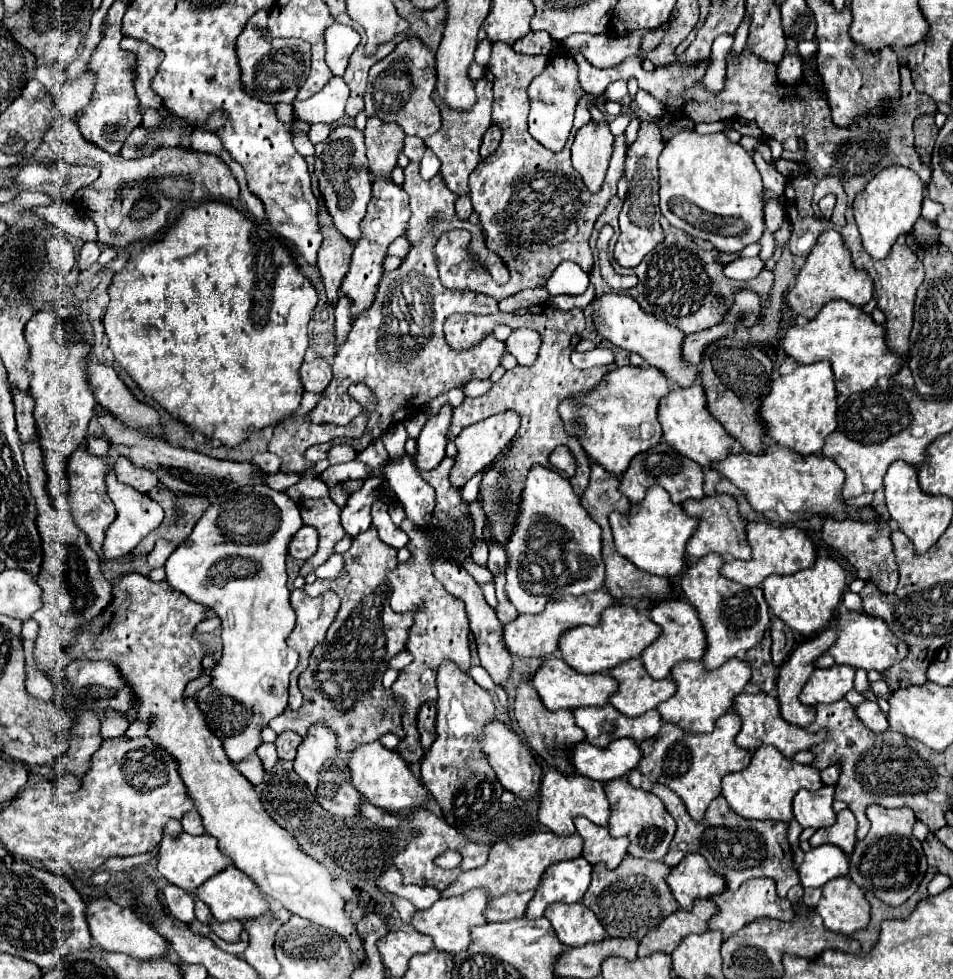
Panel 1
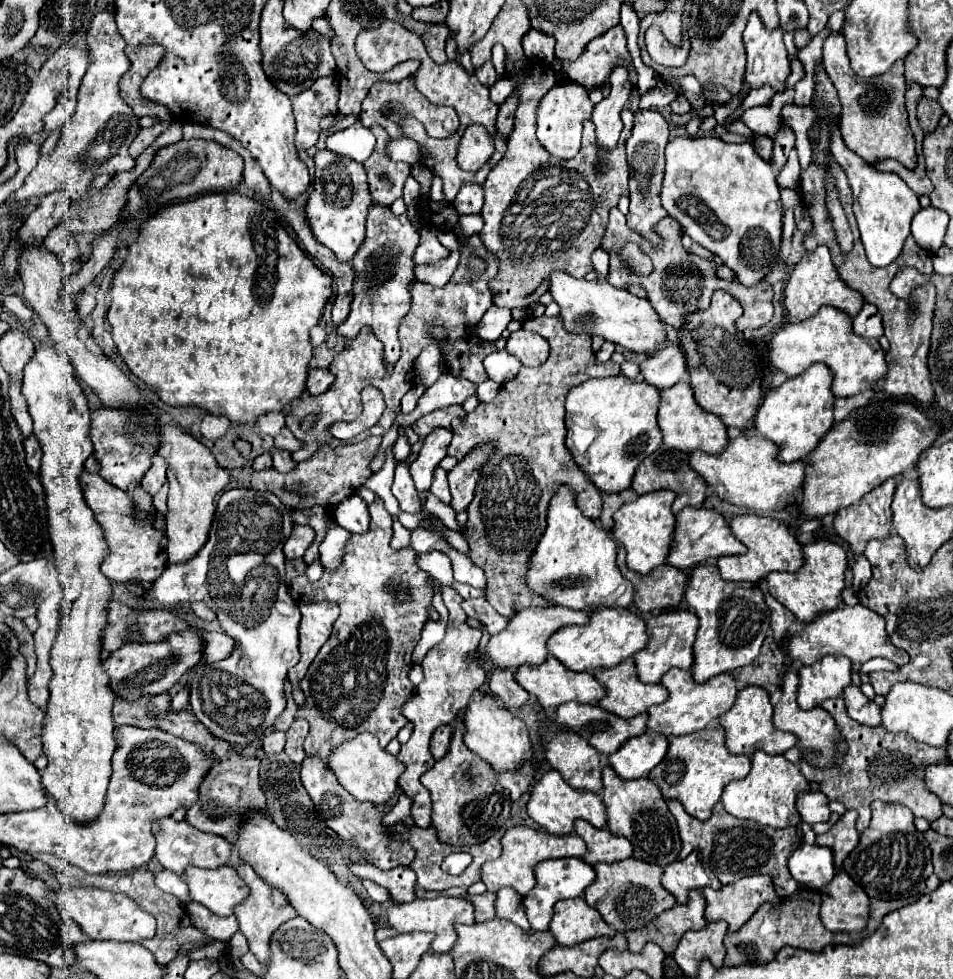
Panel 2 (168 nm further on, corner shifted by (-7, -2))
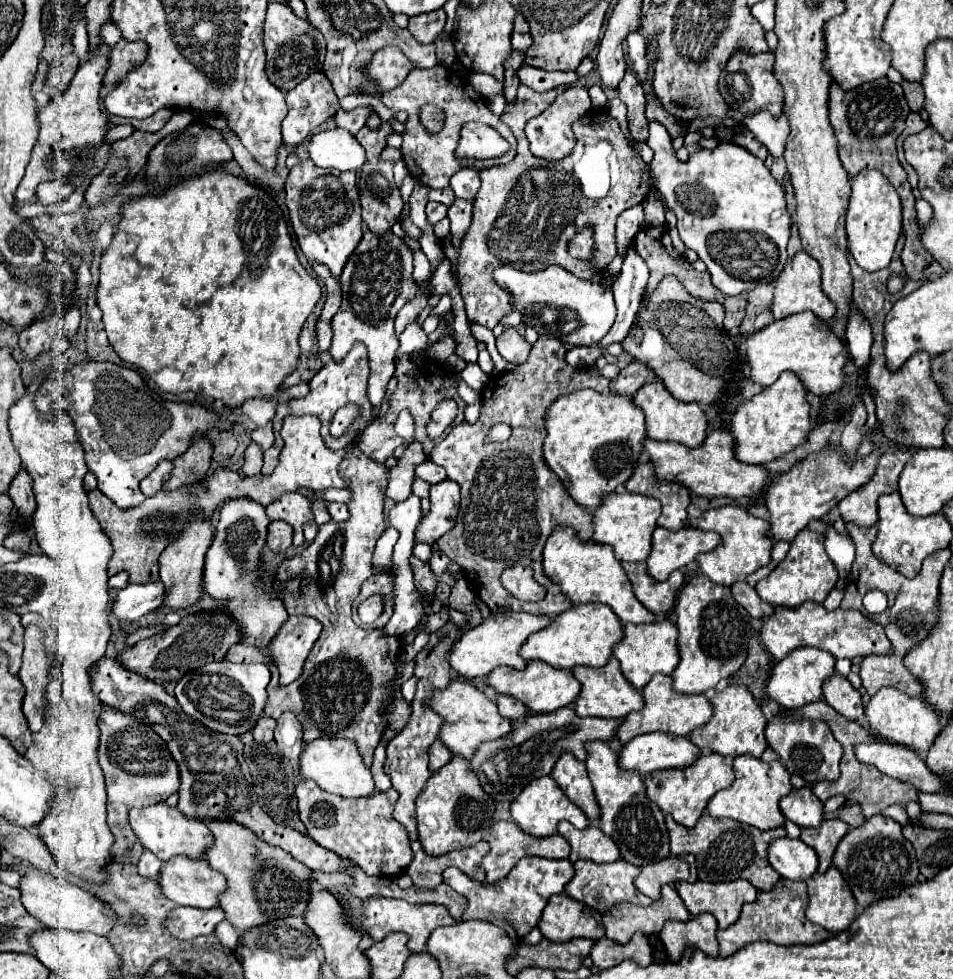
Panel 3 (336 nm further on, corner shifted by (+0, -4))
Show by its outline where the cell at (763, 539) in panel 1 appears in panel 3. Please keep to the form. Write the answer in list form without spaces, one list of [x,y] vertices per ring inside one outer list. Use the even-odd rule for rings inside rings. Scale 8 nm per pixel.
[[[728,505],[728,507],[708,509],[698,519],[688,521],[688,525],[690,527],[700,527],[700,529],[712,529],[712,531],[716,531],[722,537],[720,545],[714,551],[700,553],[696,557],[702,573],[710,581],[714,581],[718,585],[732,585],[734,581],[744,581],[750,573],[754,573],[760,567],[764,567],[764,565],[770,563],[770,551],[772,551],[774,541],[766,535],[768,521],[758,519],[758,517],[746,513],[740,507]]]

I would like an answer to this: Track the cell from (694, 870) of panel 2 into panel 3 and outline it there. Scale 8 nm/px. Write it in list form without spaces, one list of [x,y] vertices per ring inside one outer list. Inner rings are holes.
[[[664,857],[662,861],[644,865],[634,885],[650,899],[660,899],[660,887],[676,881],[696,881],[696,873],[690,869],[686,859]]]

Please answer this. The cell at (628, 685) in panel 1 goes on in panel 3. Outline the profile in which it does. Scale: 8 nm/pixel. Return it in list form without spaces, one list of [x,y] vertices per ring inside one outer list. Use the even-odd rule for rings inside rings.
[[[610,657],[608,663],[604,667],[592,669],[592,667],[574,667],[572,675],[580,681],[582,691],[578,695],[578,699],[574,701],[574,711],[580,717],[616,717],[622,719],[632,711],[640,711],[644,707],[642,701],[642,693],[636,691],[622,675],[620,671],[620,663],[616,657]]]

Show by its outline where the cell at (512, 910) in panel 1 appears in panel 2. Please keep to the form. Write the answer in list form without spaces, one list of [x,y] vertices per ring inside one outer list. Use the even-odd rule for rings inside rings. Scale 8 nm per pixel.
[[[483,893],[475,897],[467,897],[475,905],[475,921],[483,923],[495,917],[495,895],[493,893]]]

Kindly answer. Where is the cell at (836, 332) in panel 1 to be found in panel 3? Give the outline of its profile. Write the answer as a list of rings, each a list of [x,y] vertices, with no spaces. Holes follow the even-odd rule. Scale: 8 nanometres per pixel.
[[[810,311],[774,321],[768,327],[752,333],[746,339],[746,359],[750,365],[750,379],[762,387],[772,385],[782,371],[796,373],[804,383],[804,389],[814,395],[834,393],[846,381],[846,375],[842,371],[848,359],[846,345]]]

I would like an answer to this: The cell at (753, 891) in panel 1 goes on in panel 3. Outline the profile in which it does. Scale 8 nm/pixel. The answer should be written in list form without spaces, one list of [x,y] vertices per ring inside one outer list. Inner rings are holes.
[[[728,881],[728,883],[676,883],[674,885],[678,895],[682,897],[686,909],[692,915],[698,913],[712,913],[718,921],[718,929],[726,929],[732,925],[744,903],[756,901],[756,887],[752,887],[748,881]]]

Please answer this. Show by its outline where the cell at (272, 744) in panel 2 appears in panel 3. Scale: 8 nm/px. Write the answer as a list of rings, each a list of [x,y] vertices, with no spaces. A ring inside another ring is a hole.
[[[260,715],[260,719],[256,721],[256,727],[252,729],[254,741],[258,741],[258,743],[268,743],[268,741],[272,741],[274,727],[276,727],[276,719],[272,719],[272,717],[268,717],[268,715]]]

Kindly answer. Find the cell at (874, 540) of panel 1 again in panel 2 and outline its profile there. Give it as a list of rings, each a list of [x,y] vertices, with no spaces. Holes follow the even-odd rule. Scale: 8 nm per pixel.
[[[887,479],[883,485],[869,491],[859,503],[849,505],[847,509],[843,507],[835,513],[833,529],[845,543],[849,543],[849,547],[855,555],[861,555],[865,551],[867,541],[887,539],[891,535],[891,499],[893,499],[893,491],[895,491],[895,481]]]

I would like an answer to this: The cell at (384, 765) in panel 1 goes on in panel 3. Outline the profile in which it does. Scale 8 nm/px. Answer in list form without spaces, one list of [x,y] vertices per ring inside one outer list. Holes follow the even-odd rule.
[[[320,737],[308,743],[300,753],[300,775],[302,779],[312,779],[322,791],[328,791],[340,797],[370,797],[376,791],[370,767],[364,765],[356,749],[356,743],[352,743],[350,739]]]

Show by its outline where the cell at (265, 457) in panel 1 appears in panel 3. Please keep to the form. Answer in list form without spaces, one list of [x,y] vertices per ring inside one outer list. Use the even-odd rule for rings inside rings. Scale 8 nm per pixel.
[[[252,441],[244,453],[244,475],[246,477],[254,477],[260,473],[260,467],[262,467],[262,449]]]

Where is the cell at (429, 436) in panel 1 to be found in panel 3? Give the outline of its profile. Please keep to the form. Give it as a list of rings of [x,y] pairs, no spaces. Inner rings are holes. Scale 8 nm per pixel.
[[[412,443],[406,447],[404,455],[398,459],[398,465],[388,471],[388,489],[386,489],[388,499],[404,501],[412,493],[412,481],[416,477],[414,469],[426,459],[428,457],[424,455],[420,443]]]

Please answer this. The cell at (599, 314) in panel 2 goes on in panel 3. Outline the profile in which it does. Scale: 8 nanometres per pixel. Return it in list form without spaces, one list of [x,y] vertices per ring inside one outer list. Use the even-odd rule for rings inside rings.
[[[560,265],[546,267],[538,273],[522,273],[512,267],[498,267],[494,271],[496,283],[512,297],[512,309],[522,313],[522,323],[536,329],[538,335],[560,339],[566,345],[596,345],[612,327],[616,319],[616,305],[612,291],[600,283],[578,279]]]

